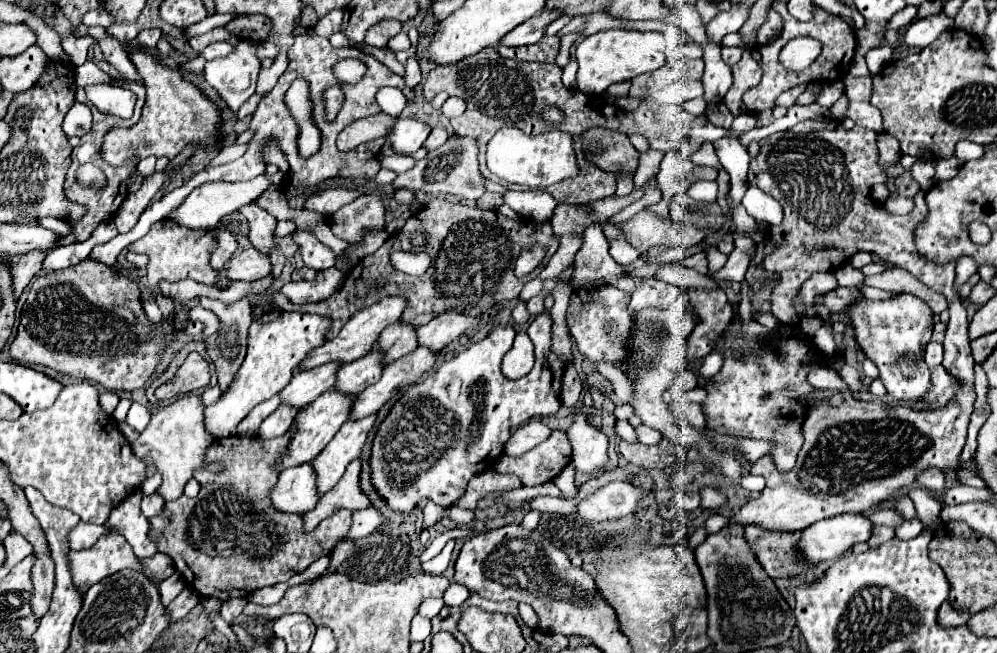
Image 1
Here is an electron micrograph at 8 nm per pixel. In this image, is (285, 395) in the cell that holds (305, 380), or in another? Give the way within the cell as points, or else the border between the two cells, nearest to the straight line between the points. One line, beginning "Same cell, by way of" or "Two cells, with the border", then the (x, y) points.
Same cell, by way of (294, 388)

